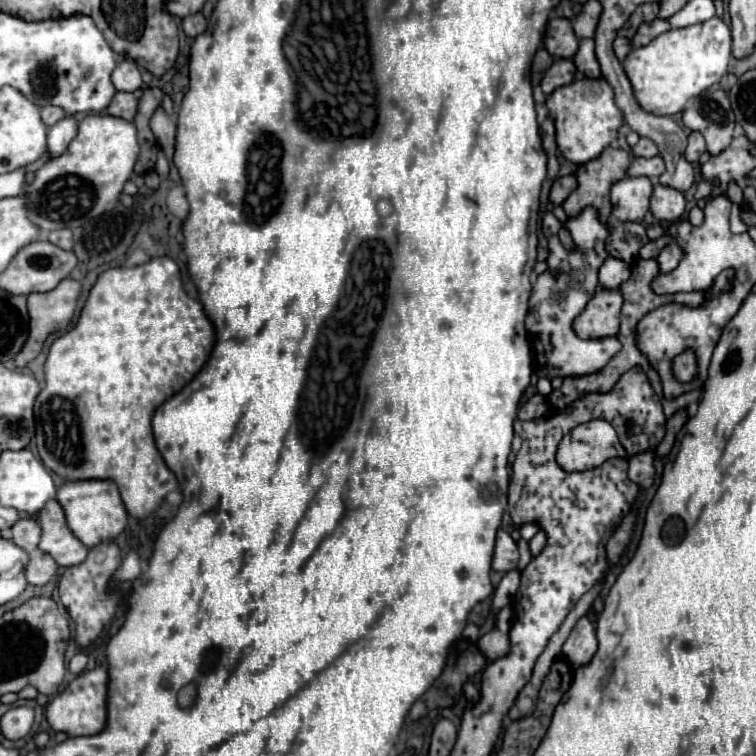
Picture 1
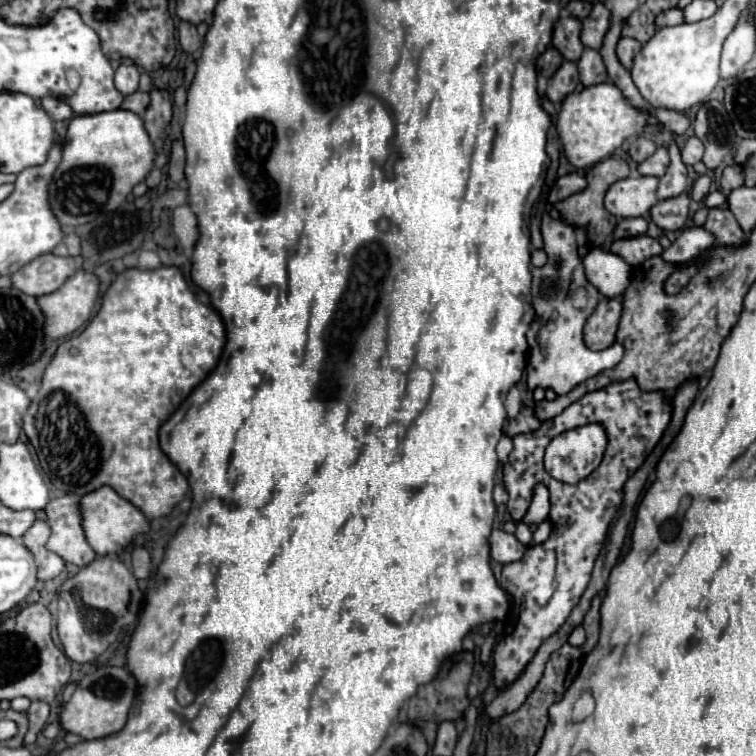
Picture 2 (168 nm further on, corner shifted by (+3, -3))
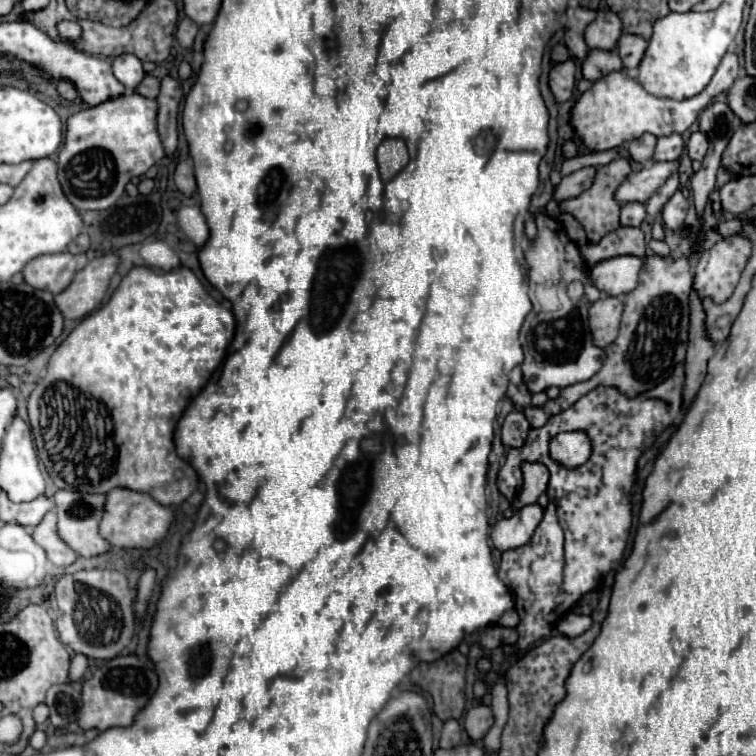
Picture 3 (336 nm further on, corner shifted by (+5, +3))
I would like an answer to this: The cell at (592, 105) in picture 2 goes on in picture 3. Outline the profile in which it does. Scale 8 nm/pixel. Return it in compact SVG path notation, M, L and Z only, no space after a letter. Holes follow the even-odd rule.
M731 50L723 56L709 86L701 94L681 102L669 100L669 98L655 98L647 94L637 80L625 78L621 72L613 72L613 74L607 74L605 78L599 78L587 92L583 92L577 98L575 106L571 108L571 126L579 136L579 140L585 144L585 148L589 148L591 152L617 148L623 142L639 138L643 132L649 132L655 136L669 136L673 132L683 134L697 120L699 112L717 94L729 90L729 86L737 78L737 72L739 72L739 58Z

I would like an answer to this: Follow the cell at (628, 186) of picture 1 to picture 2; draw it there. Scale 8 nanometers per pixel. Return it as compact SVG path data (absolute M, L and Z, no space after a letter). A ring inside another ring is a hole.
M657 176L617 180L605 196L605 208L617 218L645 216L657 202L657 186Z

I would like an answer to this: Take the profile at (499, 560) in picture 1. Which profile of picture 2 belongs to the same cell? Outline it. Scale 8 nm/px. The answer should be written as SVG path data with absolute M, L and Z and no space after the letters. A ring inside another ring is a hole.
M493 530L491 532L489 546L491 546L491 558L501 562L501 564L517 562L527 550L527 546L523 542L519 542L513 534L507 534L503 530Z

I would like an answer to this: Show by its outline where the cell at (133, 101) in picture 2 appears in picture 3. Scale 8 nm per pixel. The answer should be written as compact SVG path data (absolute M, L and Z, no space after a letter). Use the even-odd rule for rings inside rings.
M145 76L141 80L141 84L135 88L135 92L145 96L145 98L157 98L157 94L159 94L159 80L153 78L153 76Z

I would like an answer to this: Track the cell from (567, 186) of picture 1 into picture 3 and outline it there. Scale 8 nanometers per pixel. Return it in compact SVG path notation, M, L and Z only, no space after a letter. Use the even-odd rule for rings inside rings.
M587 166L587 168L581 168L581 170L573 172L573 174L567 174L555 186L553 198L557 202L567 200L567 198L575 198L577 194L581 194L583 190L587 190L593 184L593 178L595 178L595 166Z

